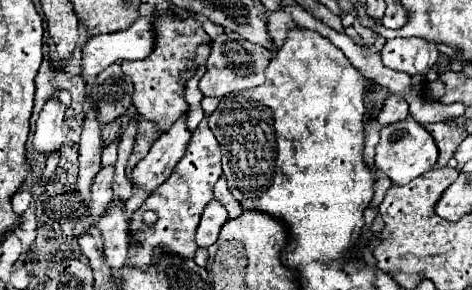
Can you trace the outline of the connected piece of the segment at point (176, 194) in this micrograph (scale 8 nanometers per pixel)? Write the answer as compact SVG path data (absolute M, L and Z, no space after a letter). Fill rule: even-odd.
M204 116L204 120L198 124L198 128L194 130L194 134L190 138L186 154L176 164L170 178L162 186L158 186L152 192L152 196L148 196L146 202L132 214L130 250L128 250L128 260L126 260L130 266L148 268L148 264L152 262L152 250L156 246L160 246L164 252L174 252L184 258L194 258L194 252L196 252L194 234L196 234L196 226L200 222L200 214L206 208L206 204L214 198L212 188L214 188L216 180L222 176L220 158L222 158L220 144L208 128L208 116ZM146 210L154 210L158 214L156 224L152 224L152 226L144 224Z

